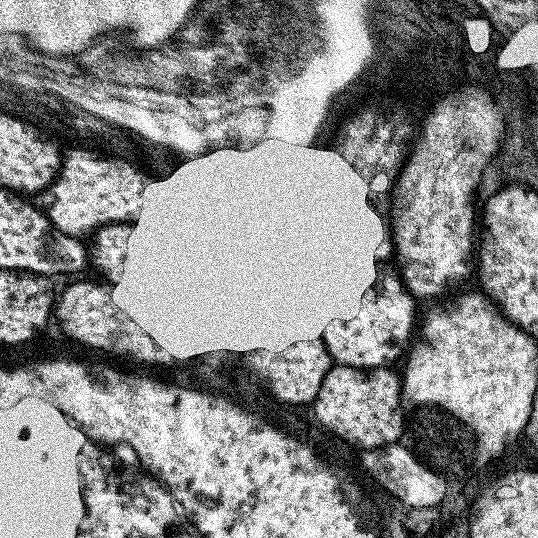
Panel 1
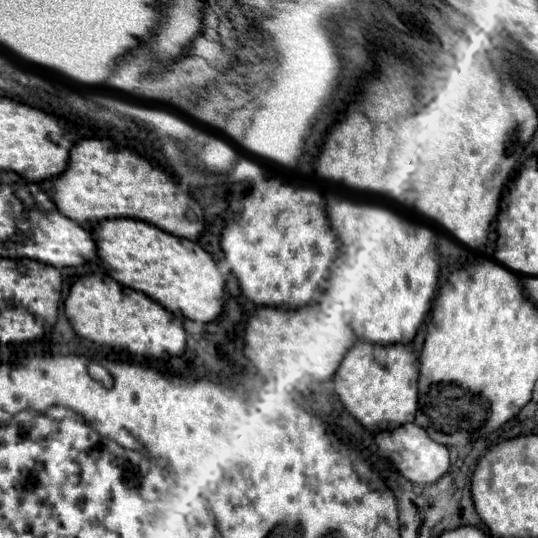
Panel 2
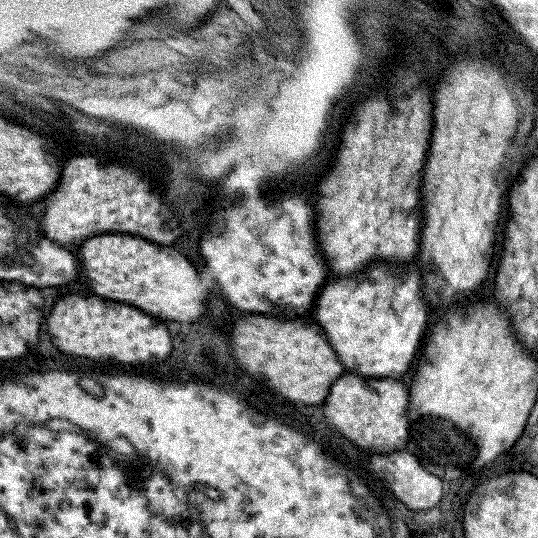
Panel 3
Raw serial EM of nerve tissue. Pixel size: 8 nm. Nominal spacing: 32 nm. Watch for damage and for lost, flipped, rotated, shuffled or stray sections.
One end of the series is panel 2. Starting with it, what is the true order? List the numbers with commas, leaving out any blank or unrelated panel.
2, 3, 1

